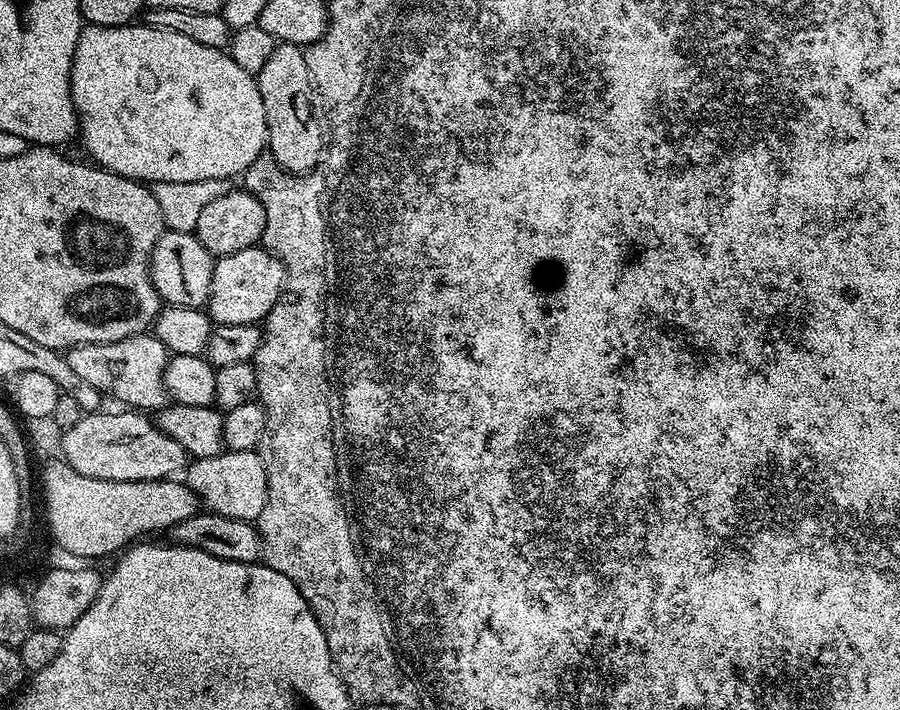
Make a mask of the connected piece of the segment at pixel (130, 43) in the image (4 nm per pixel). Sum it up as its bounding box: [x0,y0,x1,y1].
[70,22,268,185]

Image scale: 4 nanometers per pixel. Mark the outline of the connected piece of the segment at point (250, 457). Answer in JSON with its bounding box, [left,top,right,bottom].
[186,450,268,521]

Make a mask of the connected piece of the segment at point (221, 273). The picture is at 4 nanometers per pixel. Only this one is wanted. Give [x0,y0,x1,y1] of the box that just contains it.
[206,246,284,326]

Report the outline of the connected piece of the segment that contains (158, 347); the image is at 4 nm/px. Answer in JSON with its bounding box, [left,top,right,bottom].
[66,334,170,410]

